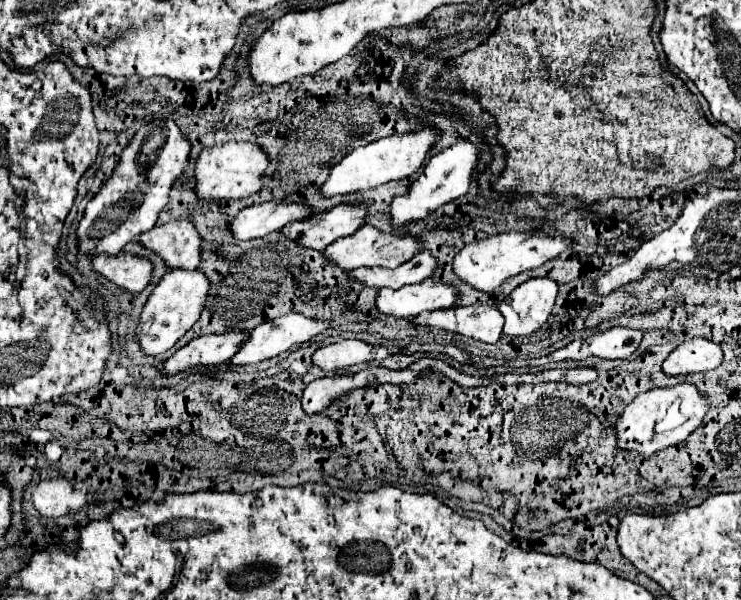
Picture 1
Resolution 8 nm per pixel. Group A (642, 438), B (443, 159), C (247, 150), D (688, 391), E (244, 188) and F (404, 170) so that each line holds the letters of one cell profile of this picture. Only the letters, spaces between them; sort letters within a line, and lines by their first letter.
A D
B
C E
F

